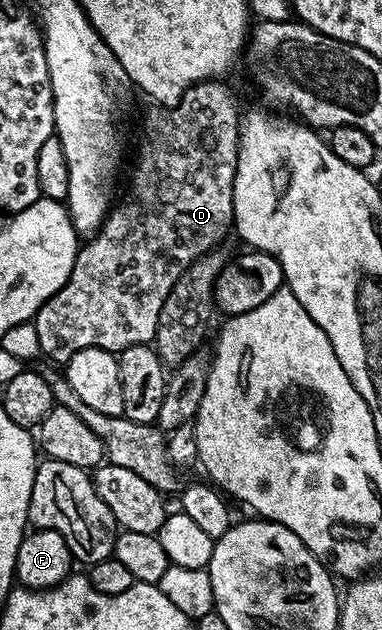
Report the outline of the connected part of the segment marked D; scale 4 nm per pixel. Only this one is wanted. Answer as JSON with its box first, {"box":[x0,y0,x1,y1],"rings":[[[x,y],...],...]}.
{"box":[32,81,240,365],"rings":[[[207,81],[195,83],[183,93],[177,96],[173,105],[154,105],[151,111],[142,119],[142,140],[138,143],[138,156],[134,159],[134,168],[130,171],[130,188],[126,196],[119,198],[110,208],[110,214],[106,216],[102,227],[94,235],[89,236],[79,246],[78,256],[72,265],[72,273],[68,281],[49,299],[34,316],[32,322],[36,329],[36,337],[40,337],[40,352],[50,359],[55,359],[58,365],[64,365],[80,349],[99,347],[105,351],[120,353],[132,345],[141,343],[153,344],[157,333],[157,321],[160,318],[160,309],[168,298],[168,293],[176,284],[177,279],[194,261],[202,254],[217,248],[225,237],[226,230],[231,230],[234,221],[234,174],[238,168],[238,145],[240,142],[240,113],[238,115],[238,103],[234,95],[225,87],[222,81]]]}

